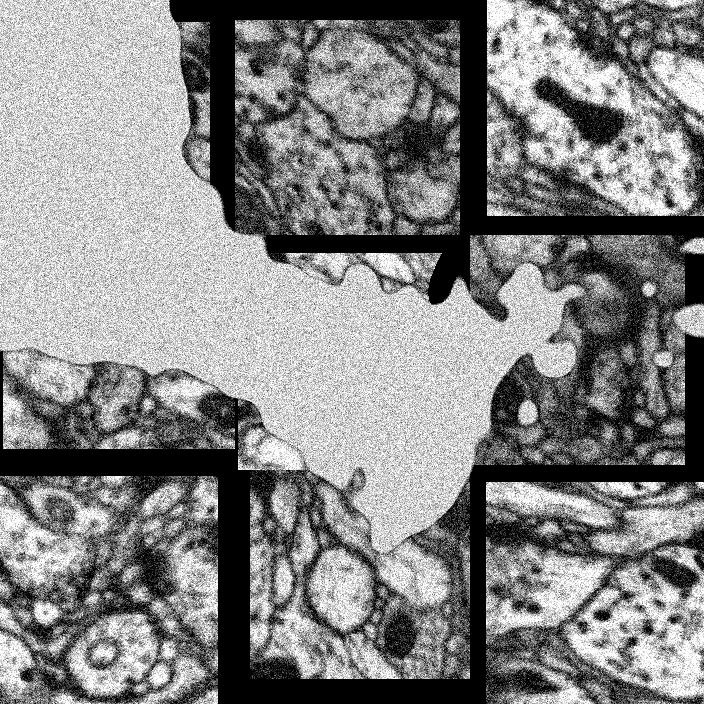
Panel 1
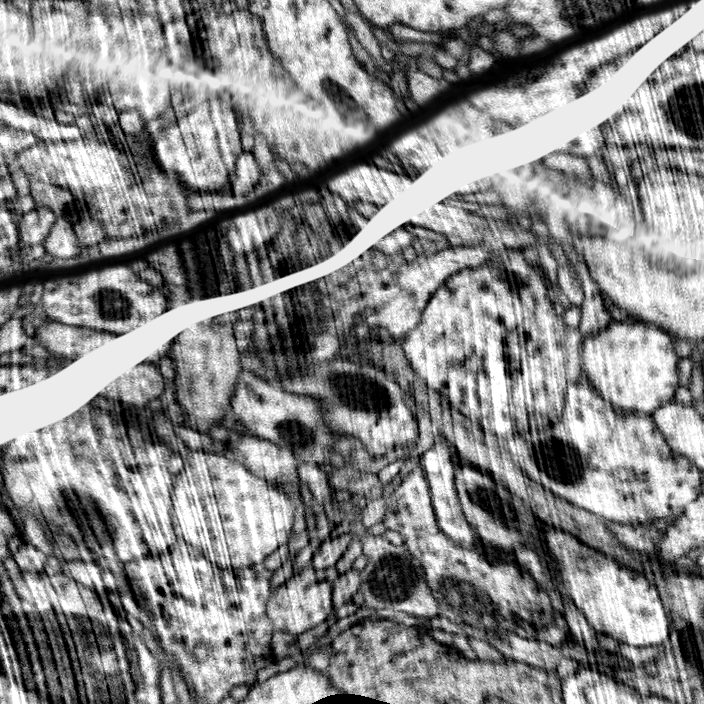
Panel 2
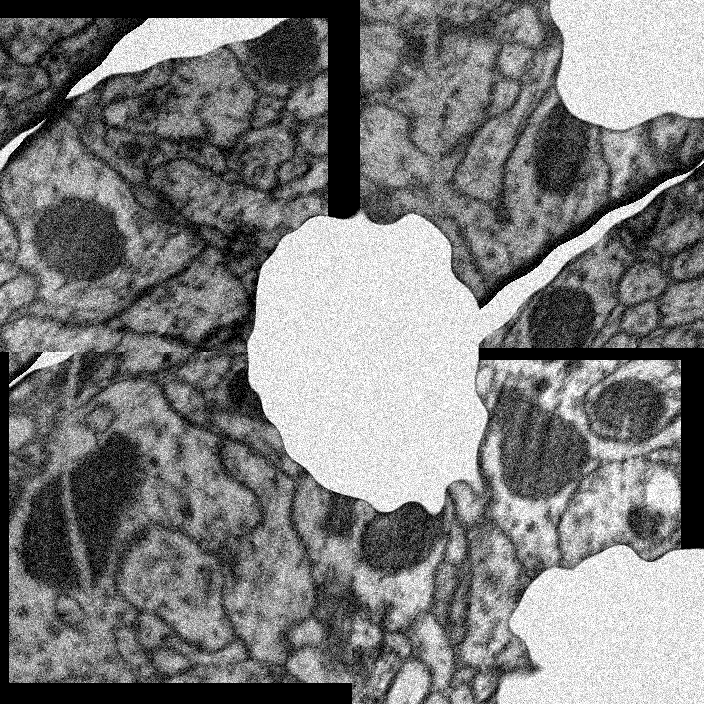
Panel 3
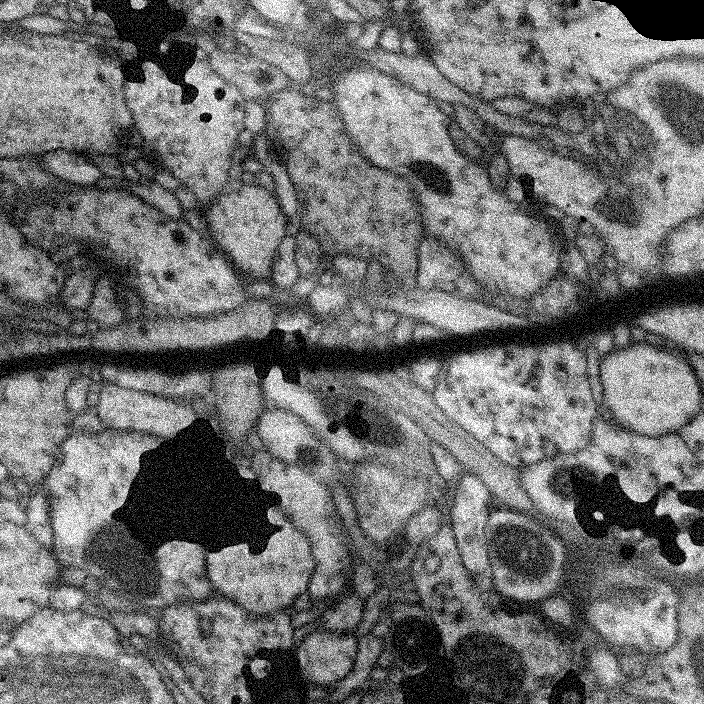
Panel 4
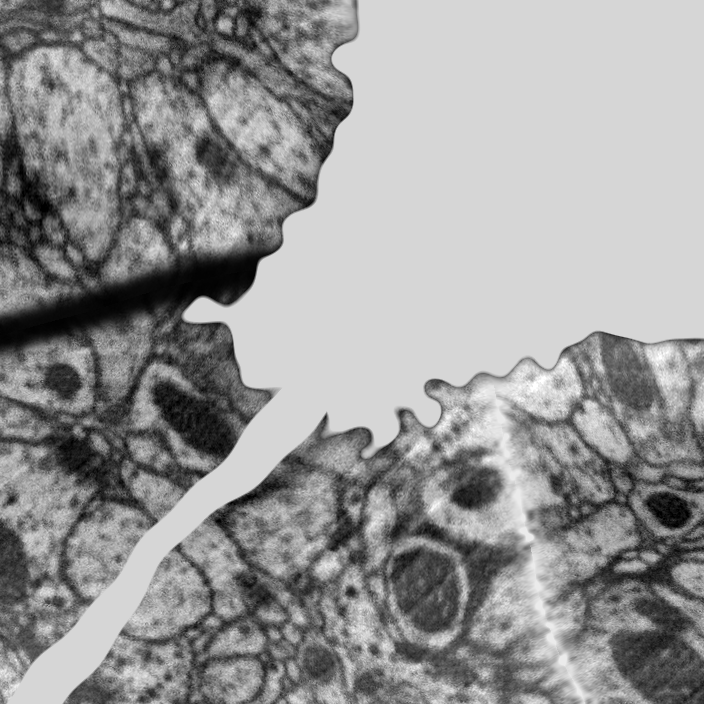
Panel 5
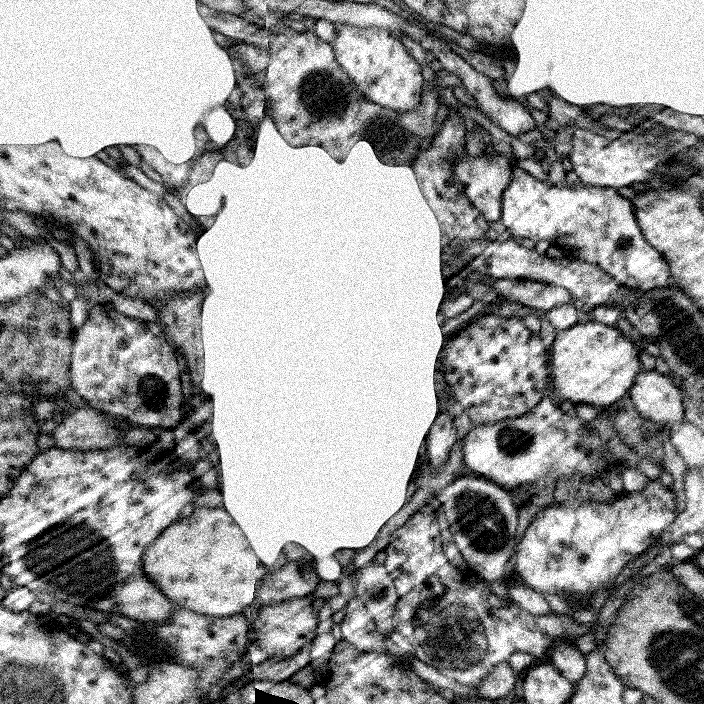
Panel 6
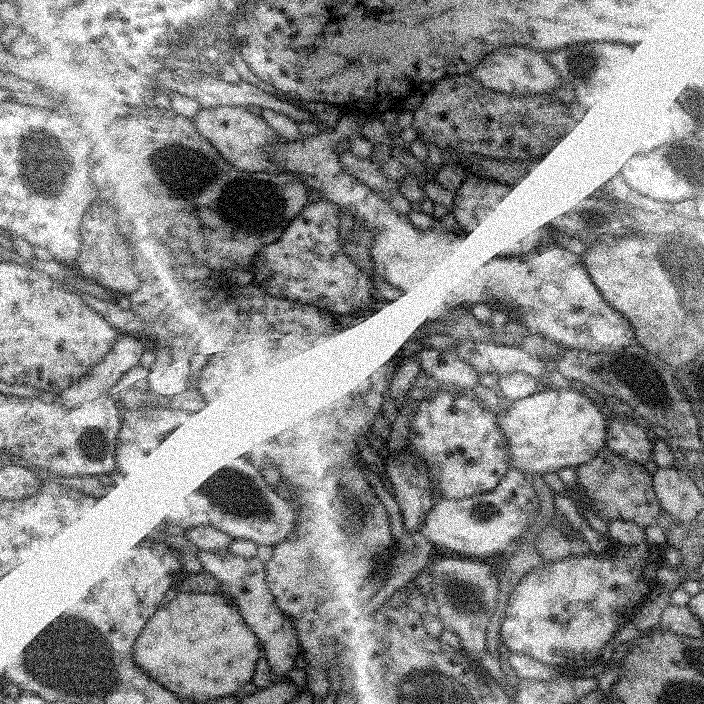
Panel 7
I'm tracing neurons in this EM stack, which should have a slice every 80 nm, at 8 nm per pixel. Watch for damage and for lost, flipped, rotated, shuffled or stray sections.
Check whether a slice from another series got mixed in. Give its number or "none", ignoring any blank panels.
3

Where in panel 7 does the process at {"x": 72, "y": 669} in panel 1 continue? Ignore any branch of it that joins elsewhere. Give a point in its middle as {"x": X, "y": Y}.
{"x": 105, "y": 259}

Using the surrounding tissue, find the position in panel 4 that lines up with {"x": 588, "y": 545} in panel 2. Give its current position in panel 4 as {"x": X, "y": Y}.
{"x": 608, "y": 561}

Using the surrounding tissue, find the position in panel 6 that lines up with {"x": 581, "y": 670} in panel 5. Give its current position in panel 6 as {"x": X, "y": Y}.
{"x": 619, "y": 651}

